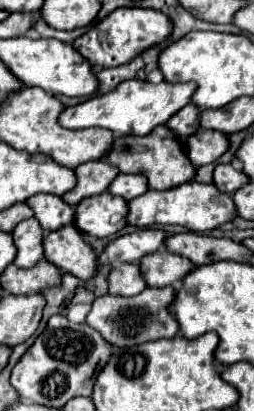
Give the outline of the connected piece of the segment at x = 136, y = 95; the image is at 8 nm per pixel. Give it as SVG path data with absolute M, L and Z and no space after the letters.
M139 79L121 81L113 91L105 95L91 97L79 105L65 107L59 115L59 125L67 129L87 129L87 127L103 127L113 133L121 135L147 135L153 131L153 127L163 125L171 115L177 113L185 103L191 101L193 89L197 85L193 83L147 83Z

